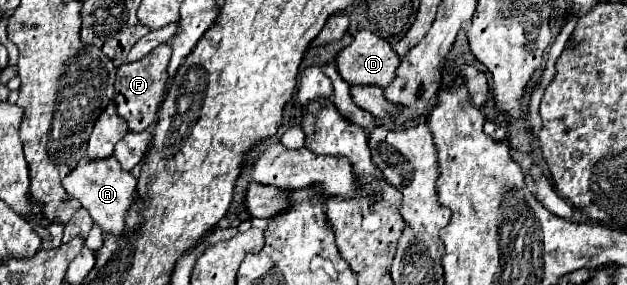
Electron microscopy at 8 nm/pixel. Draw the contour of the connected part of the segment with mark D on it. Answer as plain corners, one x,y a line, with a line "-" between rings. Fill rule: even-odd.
359,31
353,39
351,45
347,45
337,57
335,57
335,63
337,63
337,71
339,75
351,83
351,85
377,85
377,87
387,87
393,79
395,79
395,69
399,67
399,57
397,53
391,49
391,45
377,37
375,33
371,31

